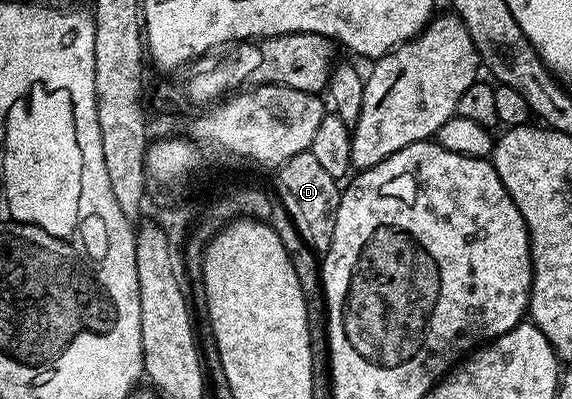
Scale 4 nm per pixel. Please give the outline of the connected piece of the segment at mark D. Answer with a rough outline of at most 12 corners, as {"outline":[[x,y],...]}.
{"outline":[[314,158],[275,169],[274,195],[313,252],[328,251],[341,185]]}

